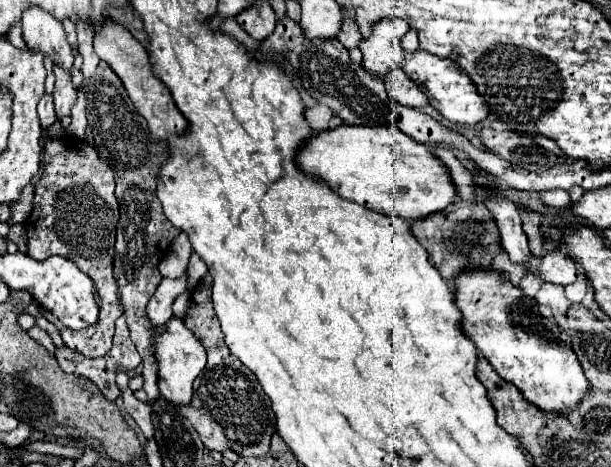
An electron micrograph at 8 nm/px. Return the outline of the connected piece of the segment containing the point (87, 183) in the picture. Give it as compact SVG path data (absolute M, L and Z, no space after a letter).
M70 135L62 139L44 139L44 173L34 191L32 213L24 223L28 235L28 255L36 261L44 261L52 255L76 261L78 269L88 273L96 283L100 295L100 319L82 331L72 331L64 327L50 311L40 309L40 313L58 327L66 347L92 359L110 351L114 321L122 315L122 301L118 301L118 285L112 273L118 223L118 201L114 187L114 171L98 157L88 141Z

